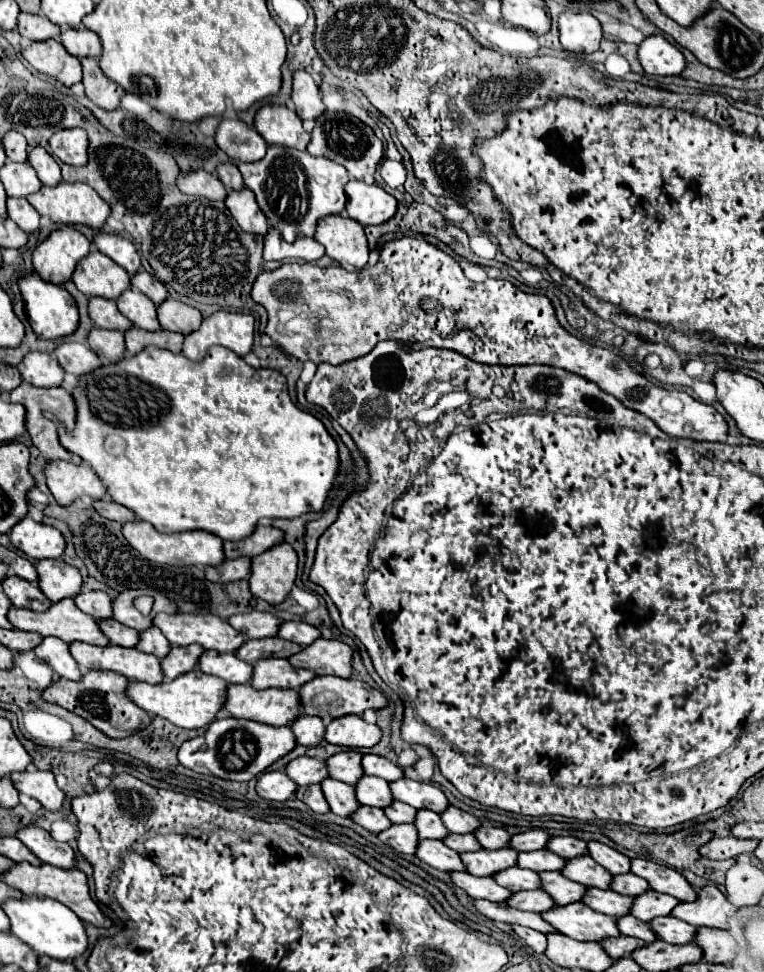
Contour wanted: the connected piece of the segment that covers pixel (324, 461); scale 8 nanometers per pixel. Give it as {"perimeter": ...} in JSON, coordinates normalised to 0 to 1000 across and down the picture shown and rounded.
{"perimeter":[[[287,355],[276,357],[263,371],[247,371],[237,363],[208,361],[208,357],[190,357],[182,365],[161,367],[156,373],[135,373],[132,378],[119,382],[119,386],[106,386],[101,390],[101,396],[96,398],[93,406],[96,406],[96,413],[101,419],[98,439],[93,443],[85,437],[80,437],[69,425],[56,423],[56,427],[62,431],[75,435],[80,458],[88,464],[103,468],[114,478],[122,480],[122,485],[130,489],[132,497],[137,499],[143,511],[151,517],[169,522],[182,534],[195,536],[211,548],[266,544],[295,557],[313,557],[313,555],[321,555],[323,550],[329,550],[336,536],[344,532],[381,534],[381,532],[391,532],[399,528],[418,528],[428,515],[428,509],[436,501],[436,493],[441,489],[444,466],[441,466],[438,454],[433,452],[433,448],[428,445],[428,441],[423,439],[423,435],[418,431],[412,431],[410,427],[386,419],[386,415],[378,408],[373,388],[360,380],[336,382],[329,376],[323,376],[313,365],[308,365],[300,359],[292,359]]]}

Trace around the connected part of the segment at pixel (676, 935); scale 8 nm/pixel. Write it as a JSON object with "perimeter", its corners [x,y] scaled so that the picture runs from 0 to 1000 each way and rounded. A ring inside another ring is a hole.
{"perimeter":[[[863,943],[863,945],[855,945],[849,952],[863,962],[863,966],[881,972],[907,970],[912,962],[912,956],[907,952],[889,948],[886,943]]]}

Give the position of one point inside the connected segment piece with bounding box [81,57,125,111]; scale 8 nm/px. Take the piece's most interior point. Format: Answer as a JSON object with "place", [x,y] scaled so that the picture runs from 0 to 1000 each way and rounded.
{"place":[128,91]}

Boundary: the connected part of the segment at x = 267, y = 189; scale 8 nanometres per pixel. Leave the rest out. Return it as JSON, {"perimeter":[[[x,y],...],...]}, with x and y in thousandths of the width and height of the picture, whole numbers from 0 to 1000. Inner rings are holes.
{"perimeter":[[[355,149],[349,159],[334,168],[313,168],[310,170],[321,192],[326,192],[342,217],[349,221],[352,231],[365,236],[376,250],[389,244],[410,244],[412,231],[425,221],[444,221],[452,215],[452,197],[449,192],[457,186],[454,176],[436,168],[428,162],[410,162],[402,155],[376,153],[368,149]]]}

